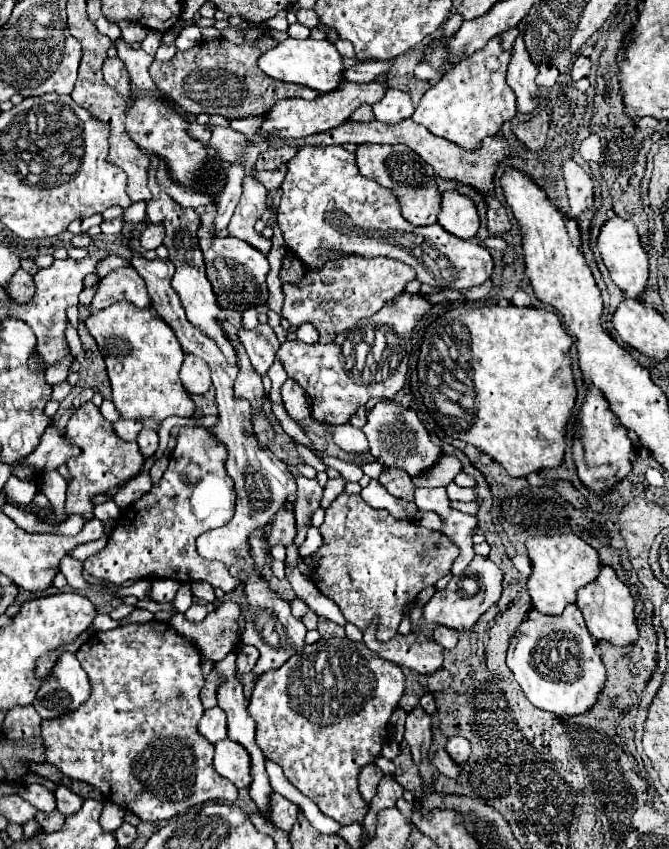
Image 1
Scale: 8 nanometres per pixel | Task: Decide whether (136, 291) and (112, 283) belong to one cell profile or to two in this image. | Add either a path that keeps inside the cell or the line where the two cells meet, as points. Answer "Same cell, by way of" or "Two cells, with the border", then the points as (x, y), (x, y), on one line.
Same cell, by way of (131, 287)

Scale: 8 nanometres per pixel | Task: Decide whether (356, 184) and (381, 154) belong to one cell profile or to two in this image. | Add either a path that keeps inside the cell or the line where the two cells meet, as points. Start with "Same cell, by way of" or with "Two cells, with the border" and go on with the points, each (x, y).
Two cells, with the border (355, 154), (358, 169), (364, 177), (378, 182), (380, 187), (389, 189), (396, 194), (396, 199), (404, 219), (418, 227), (426, 226)

